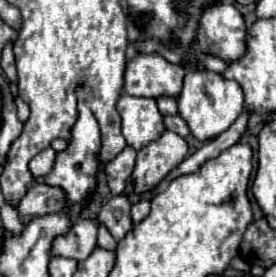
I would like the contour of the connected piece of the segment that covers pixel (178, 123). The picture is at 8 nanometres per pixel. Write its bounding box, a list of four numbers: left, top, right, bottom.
[164,116,190,138]

